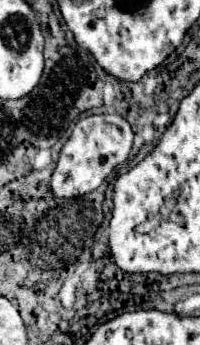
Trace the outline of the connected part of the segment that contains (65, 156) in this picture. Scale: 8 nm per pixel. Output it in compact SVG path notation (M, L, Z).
M93 114L81 118L71 138L65 142L57 168L51 178L51 190L57 198L79 198L103 184L103 180L127 160L133 144L133 130L119 114Z

